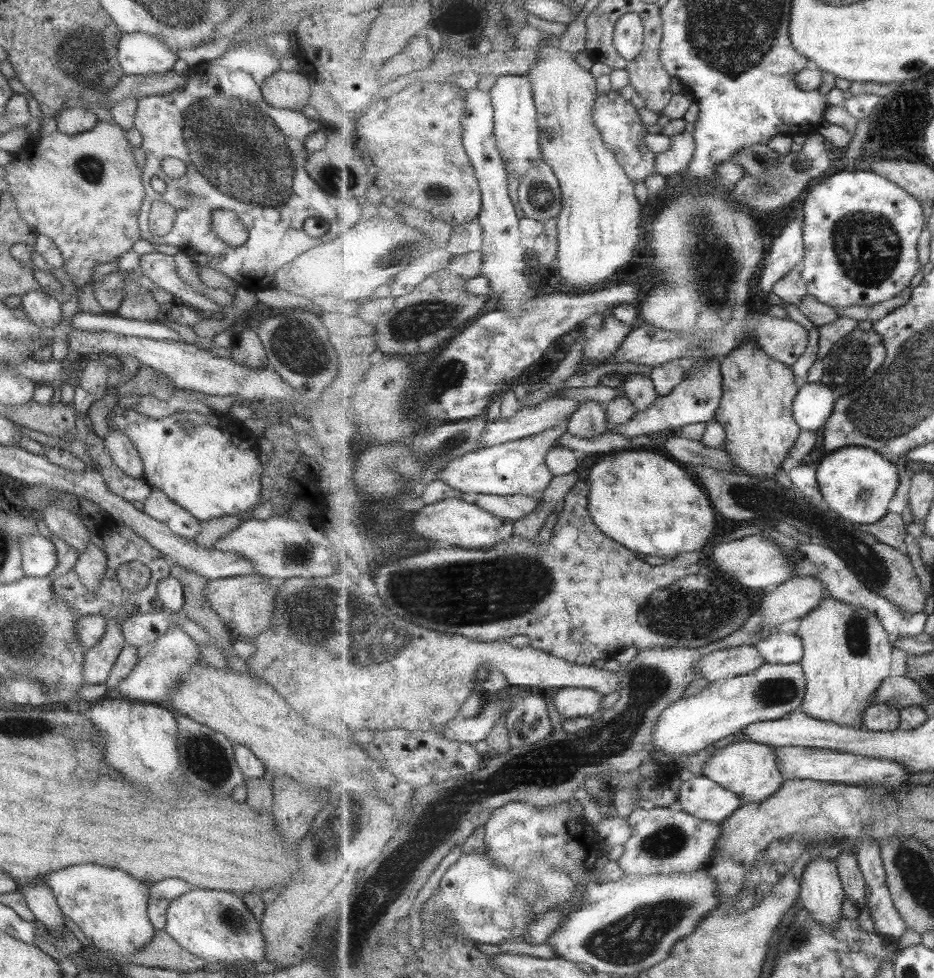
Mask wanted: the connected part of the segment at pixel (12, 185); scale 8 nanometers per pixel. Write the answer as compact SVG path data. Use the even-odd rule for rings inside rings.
M113 120L98 121L92 130L81 132L75 135L67 135L60 131L54 131L50 134L40 134L40 137L34 141L30 140L24 150L12 153L12 159L8 161L3 168L6 170L5 180L8 183L7 190L12 193L16 200L18 212L22 216L22 220L26 222L37 235L46 236L52 240L56 247L61 251L65 261L65 271L70 275L71 280L76 285L77 291L88 284L92 284L92 276L95 268L103 263L119 262L120 256L132 250L134 244L142 239L141 229L139 228L139 214L142 203L144 202L145 190L142 184L142 170L136 162L135 147L130 144L126 138L126 131Z

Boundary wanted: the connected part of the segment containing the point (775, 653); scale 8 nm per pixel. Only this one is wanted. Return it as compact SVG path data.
M780 630L765 635L754 645L763 652L770 664L802 663L806 654L804 639L799 634L788 634Z

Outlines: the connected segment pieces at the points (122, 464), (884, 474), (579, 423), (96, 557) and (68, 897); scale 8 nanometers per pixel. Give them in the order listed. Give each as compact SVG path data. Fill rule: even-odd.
M109 429L108 435L103 440L106 450L122 472L132 478L144 476L142 457L132 440L128 439L128 435L118 429Z
M846 447L844 450L828 454L818 466L821 488L828 501L829 508L836 510L841 518L856 524L874 524L886 517L890 512L890 504L900 488L900 470L897 460L890 460L883 453L866 447Z
M590 400L584 402L570 420L570 430L580 438L602 436L608 430L608 410L606 404Z
M91 541L84 547L84 551L79 555L74 571L88 591L98 593L98 587L102 582L102 577L107 569L107 559L105 551L96 546Z
M78 864L40 878L56 895L63 916L68 916L99 950L130 955L146 947L154 938L155 928L148 916L150 884L142 884L130 874L98 864Z

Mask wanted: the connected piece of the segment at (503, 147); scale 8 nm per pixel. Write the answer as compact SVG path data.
M508 75L497 79L491 90L496 109L496 136L498 136L500 152L508 162L508 172L521 179L538 166L545 158L543 144L540 143L541 126L539 108L535 97L535 88L530 75Z

